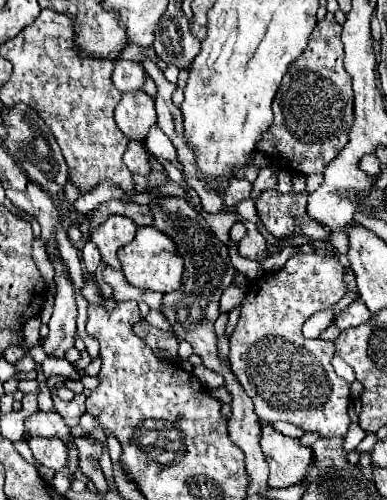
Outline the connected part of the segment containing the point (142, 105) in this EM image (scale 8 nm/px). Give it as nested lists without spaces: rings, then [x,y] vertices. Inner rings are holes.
[[[144,91],[122,93],[120,103],[116,105],[116,123],[130,137],[144,141],[146,133],[152,125],[156,125],[156,109],[154,99]]]

